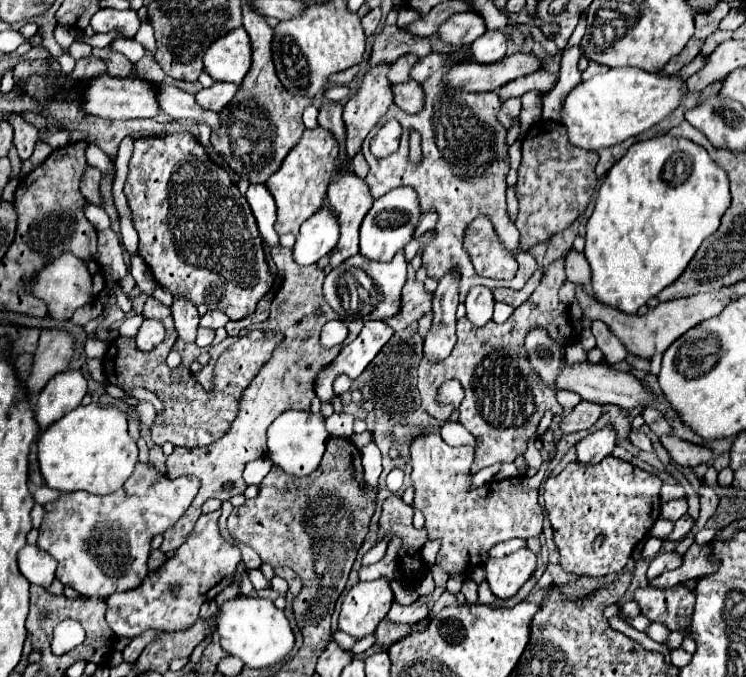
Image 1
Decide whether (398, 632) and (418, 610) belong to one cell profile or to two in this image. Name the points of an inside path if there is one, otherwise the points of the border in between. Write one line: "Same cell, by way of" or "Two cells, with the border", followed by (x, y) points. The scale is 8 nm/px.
Two cells, with the border (386, 618), (389, 618), (391, 621), (393, 621), (393, 623), (398, 624), (415, 624), (419, 623), (419, 621), (424, 621)

